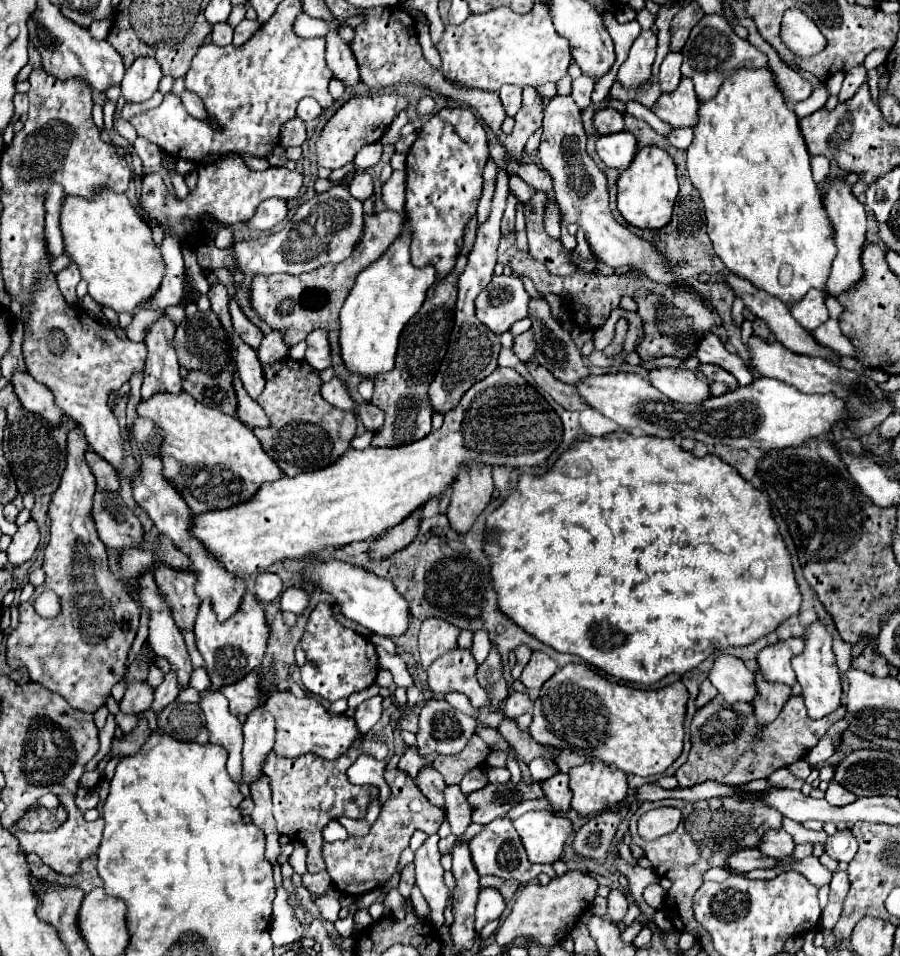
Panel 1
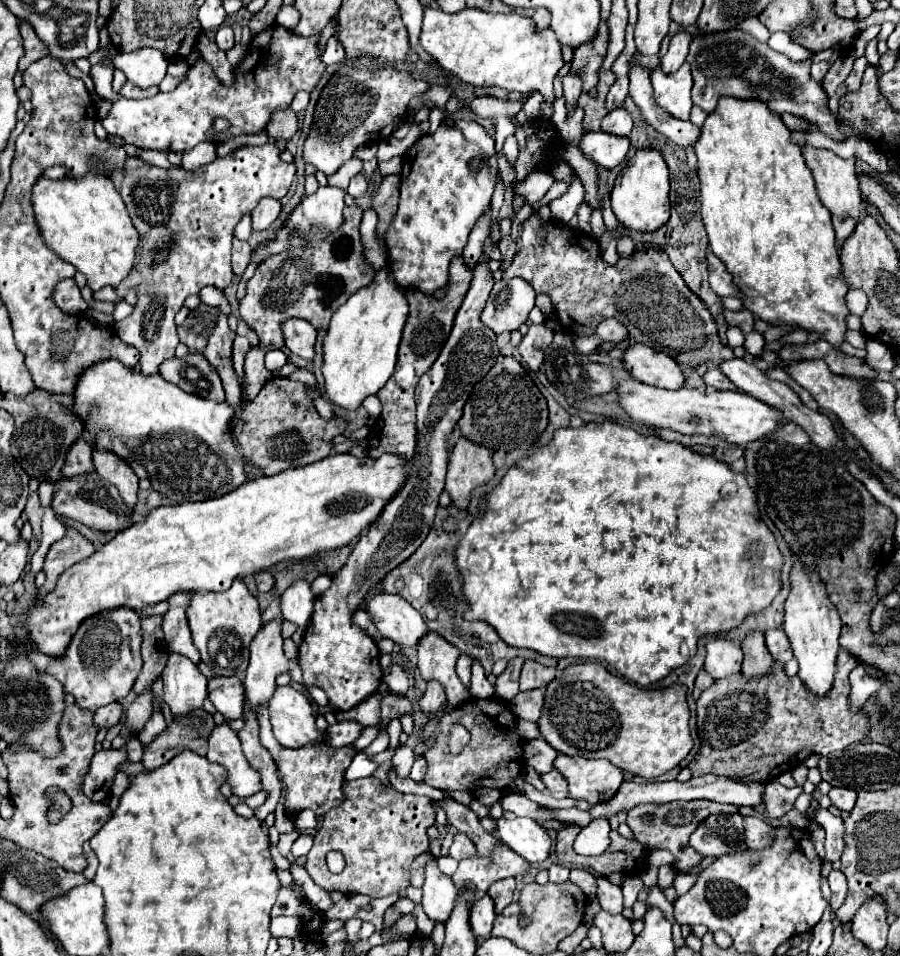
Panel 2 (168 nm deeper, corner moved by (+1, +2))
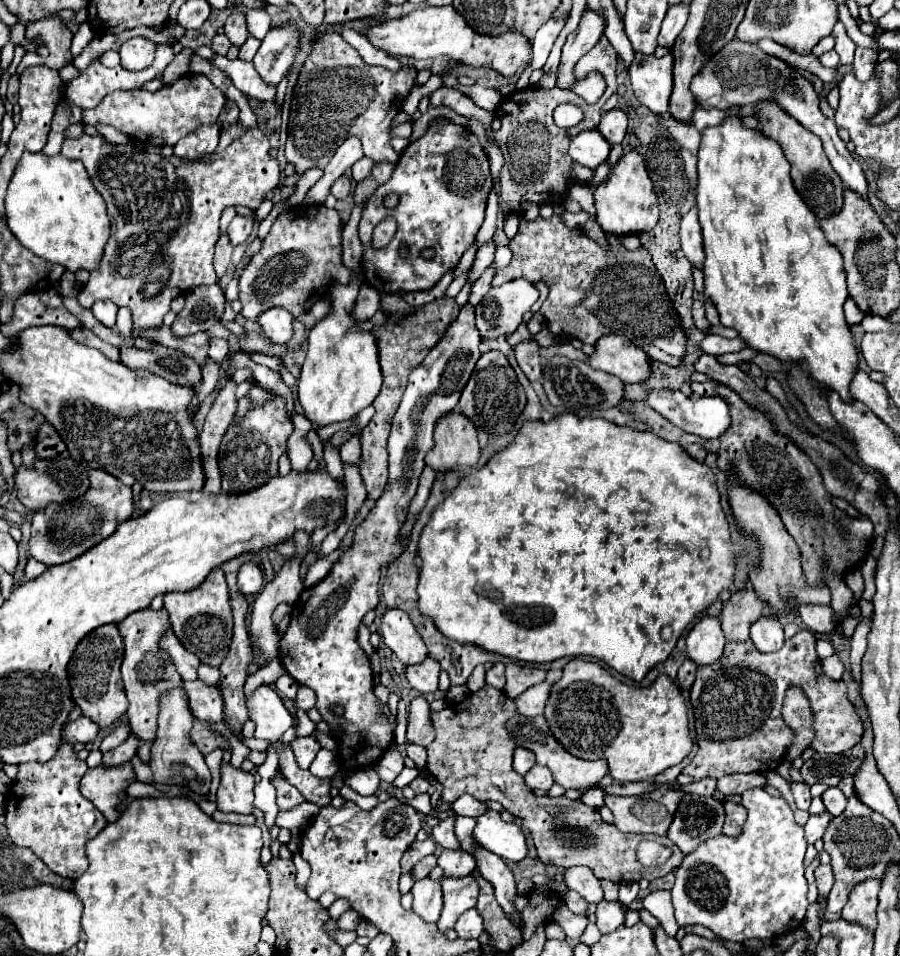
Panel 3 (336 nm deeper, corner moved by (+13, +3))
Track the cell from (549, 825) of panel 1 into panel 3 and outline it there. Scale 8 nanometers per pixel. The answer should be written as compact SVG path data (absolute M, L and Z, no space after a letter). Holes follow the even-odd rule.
M493 809L477 817L473 839L483 849L507 861L521 861L527 855L525 835L521 833L521 829L517 825L501 821L499 811L493 811Z

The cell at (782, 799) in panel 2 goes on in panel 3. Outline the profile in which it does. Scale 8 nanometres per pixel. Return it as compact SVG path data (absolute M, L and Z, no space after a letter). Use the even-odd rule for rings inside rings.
M759 787L741 797L749 813L743 831L737 837L721 833L699 843L677 867L677 881L671 891L675 919L679 927L709 927L721 939L773 939L797 929L805 919L809 907L803 875L807 841L783 797L773 797Z

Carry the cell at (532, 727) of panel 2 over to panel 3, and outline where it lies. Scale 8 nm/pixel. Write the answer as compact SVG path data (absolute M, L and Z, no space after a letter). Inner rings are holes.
M515 715L507 721L507 731L509 731L509 737L515 741L515 745L533 751L537 757L537 763L547 765L553 773L555 783L563 785L565 789L573 789L573 787L589 789L589 787L597 785L607 775L607 763L603 759L601 761L585 761L585 759L579 759L579 757L567 753L565 747L551 735L551 729L547 727L547 721L543 719L543 715L539 715L539 717Z

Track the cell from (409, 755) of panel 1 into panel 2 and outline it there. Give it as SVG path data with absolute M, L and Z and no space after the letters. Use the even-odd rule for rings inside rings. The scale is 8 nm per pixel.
M401 746L397 748L395 756L393 756L393 766L395 766L395 774L399 778L406 778L410 775L411 768L415 760L415 752L409 746Z

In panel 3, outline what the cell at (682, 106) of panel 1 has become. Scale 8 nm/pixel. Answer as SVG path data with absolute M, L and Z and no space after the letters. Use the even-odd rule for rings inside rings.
M635 53L629 75L635 97L653 113L665 115L673 89L673 55L657 59L655 55Z

